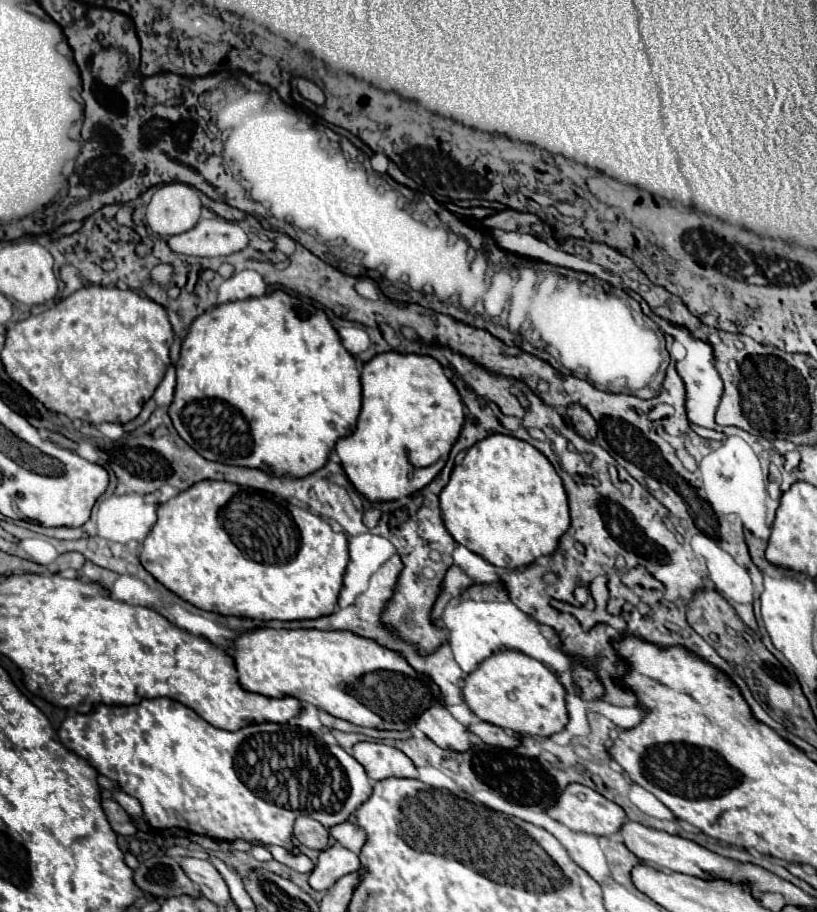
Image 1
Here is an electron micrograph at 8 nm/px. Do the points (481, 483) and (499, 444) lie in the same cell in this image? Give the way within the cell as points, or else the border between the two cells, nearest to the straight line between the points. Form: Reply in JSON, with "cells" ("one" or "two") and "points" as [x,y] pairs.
{"cells":"one","points":[[482,461]]}

